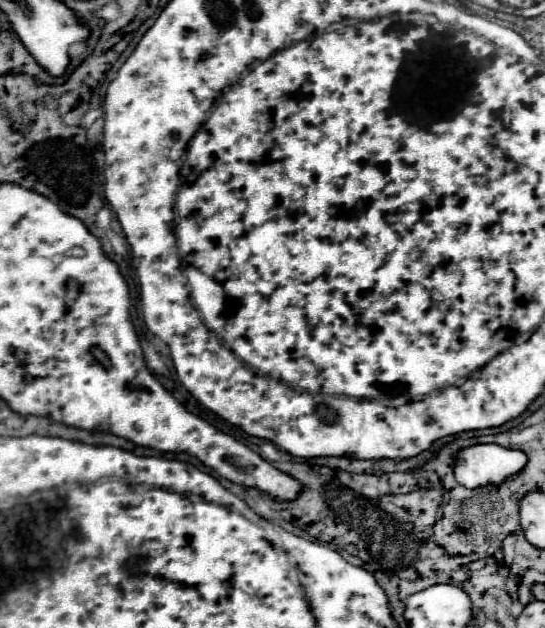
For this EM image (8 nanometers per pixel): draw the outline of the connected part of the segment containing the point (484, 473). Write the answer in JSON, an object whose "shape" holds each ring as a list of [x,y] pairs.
{"shape":[[[475,444],[469,448],[461,448],[455,452],[455,462],[453,462],[453,474],[459,484],[465,488],[477,488],[477,486],[487,486],[487,484],[501,484],[505,478],[517,474],[527,462],[525,454],[521,450],[509,450],[497,444]]]}

